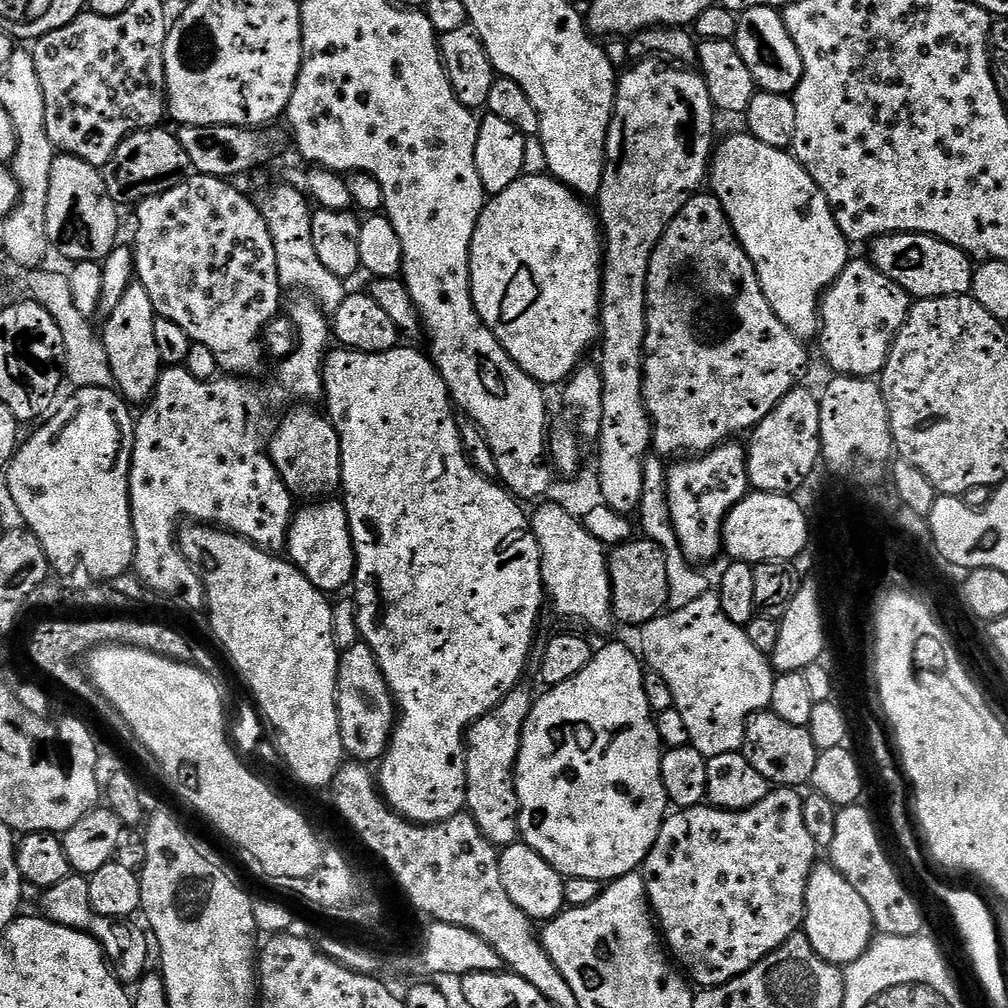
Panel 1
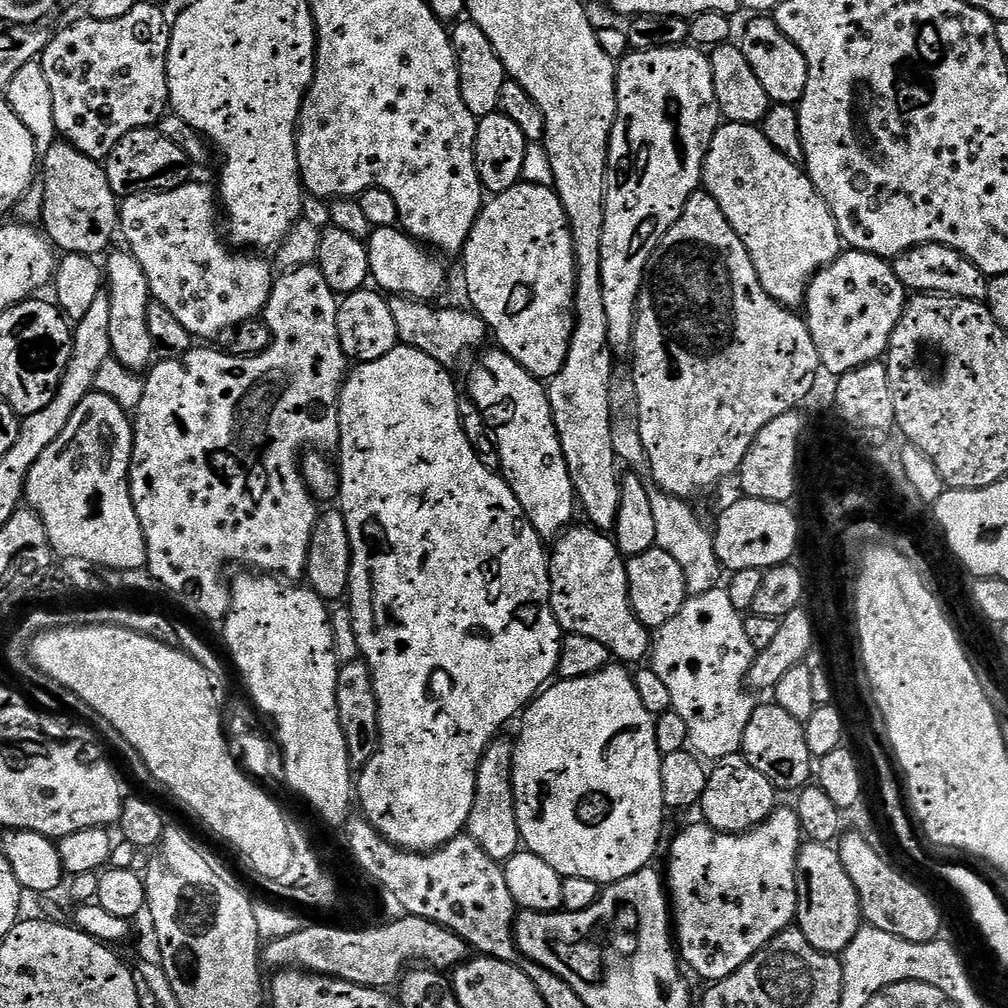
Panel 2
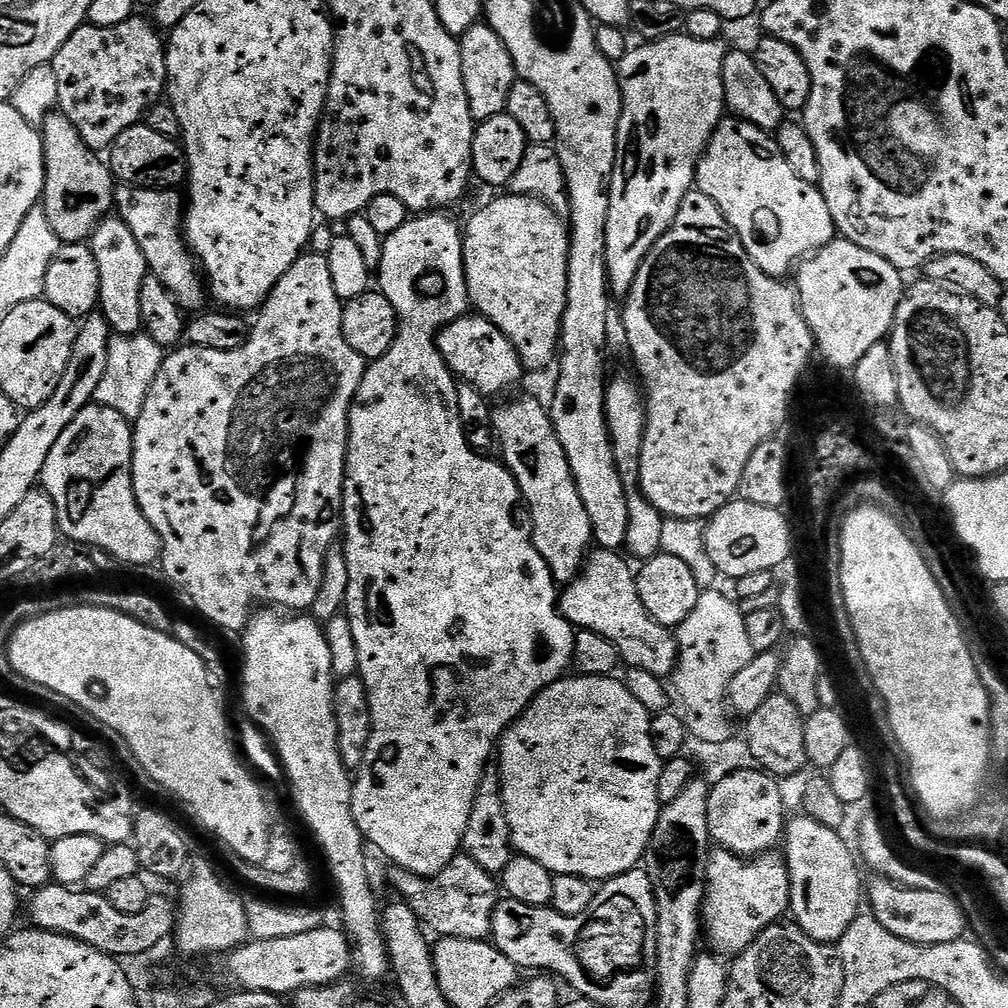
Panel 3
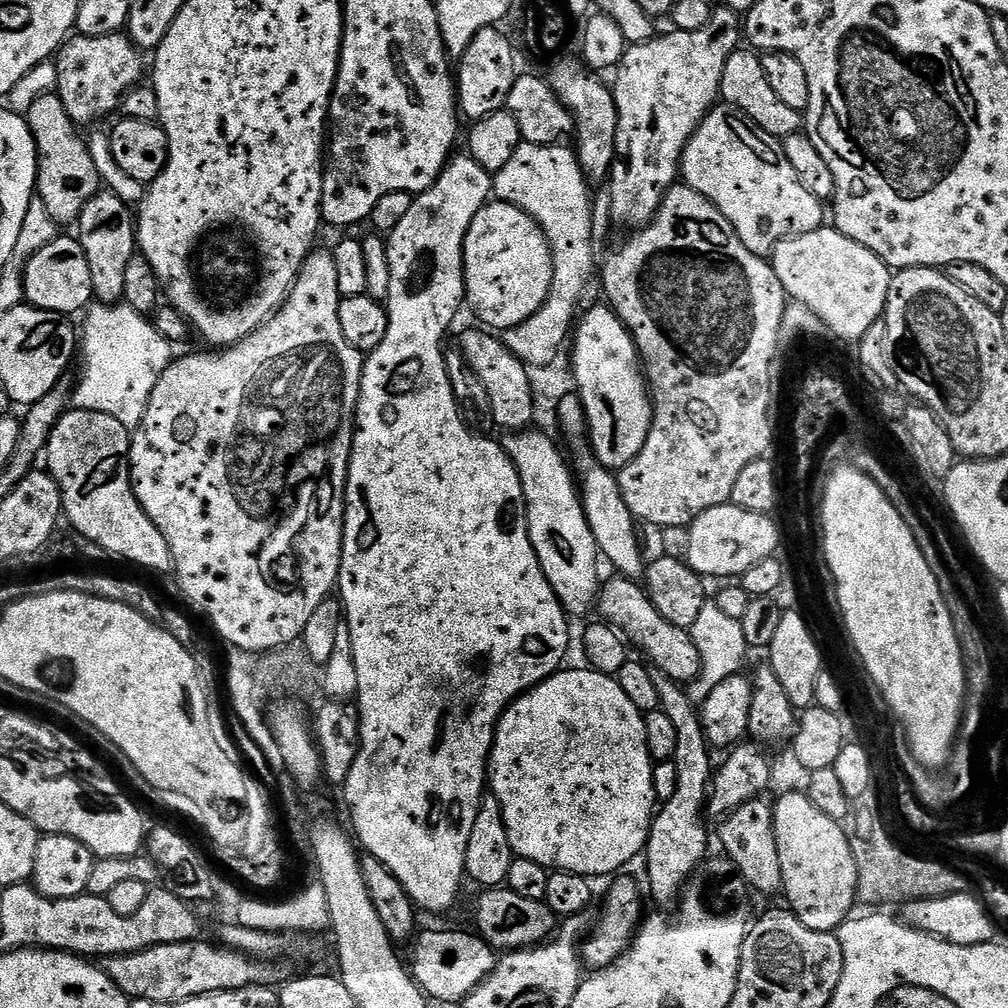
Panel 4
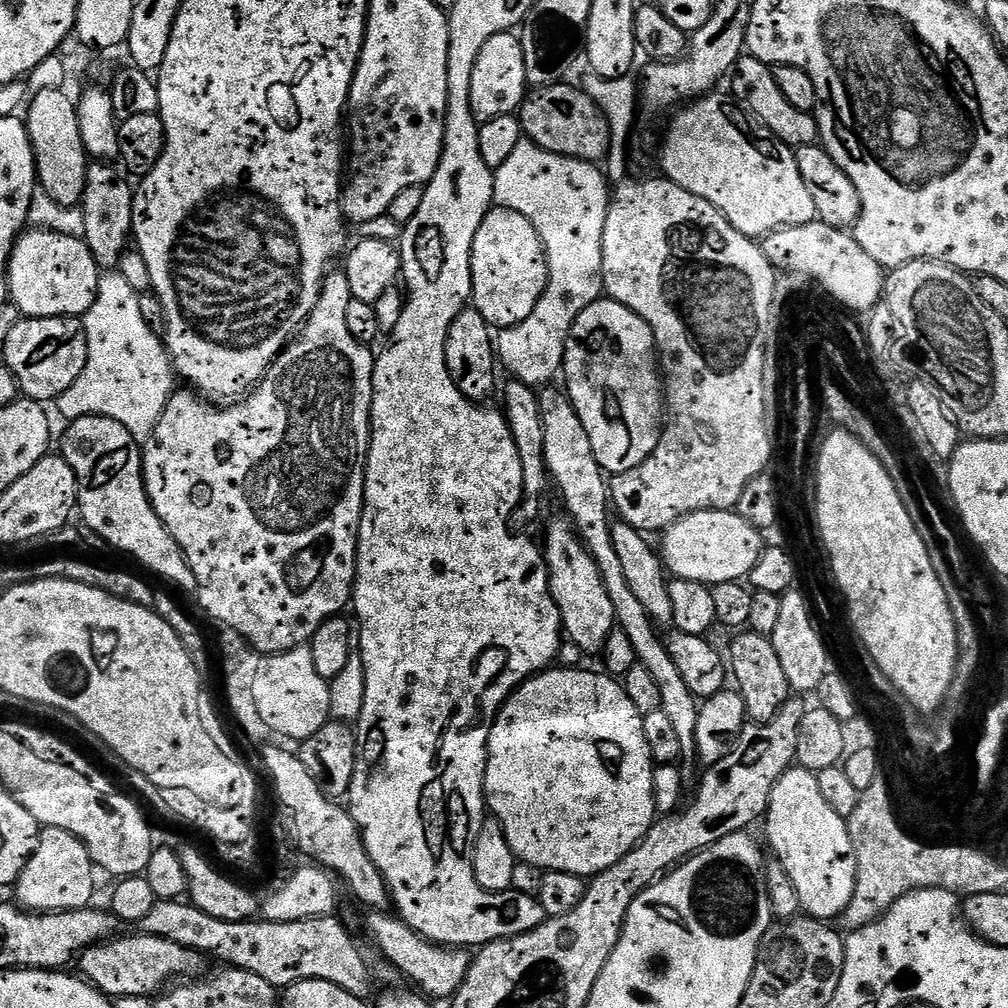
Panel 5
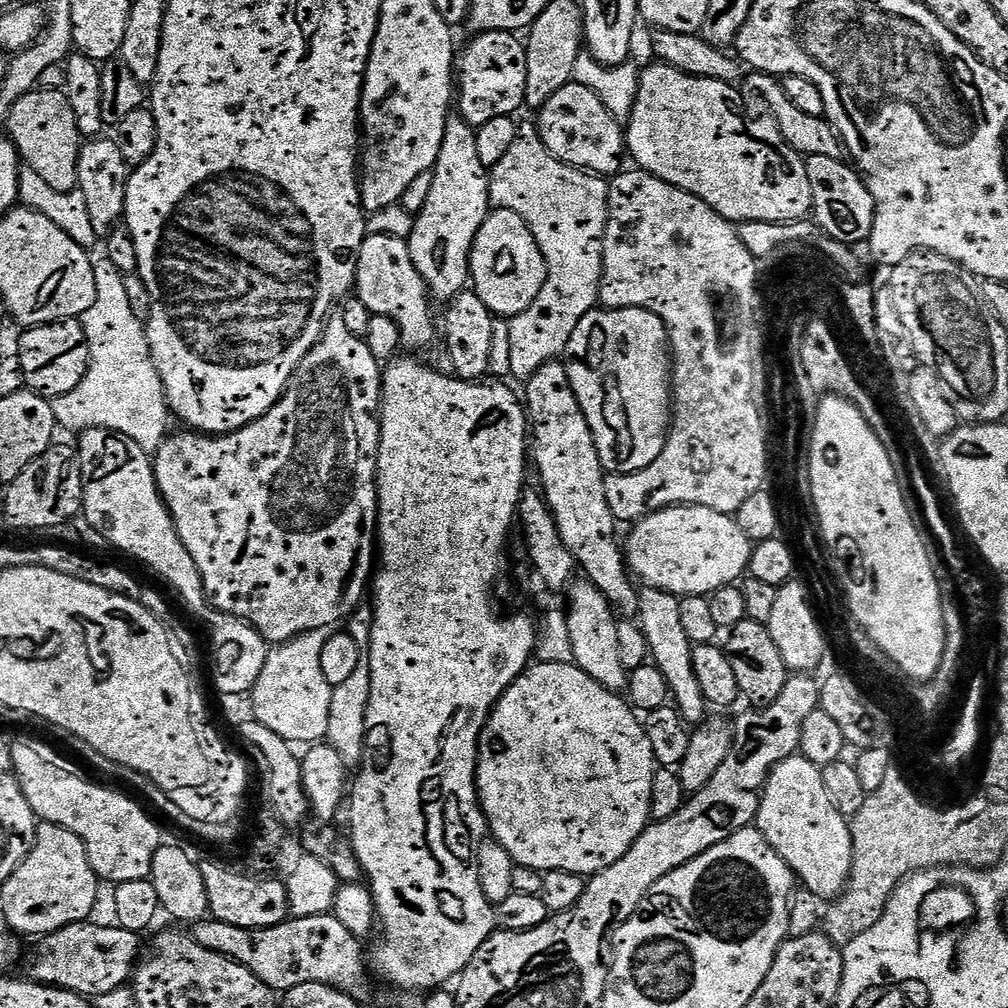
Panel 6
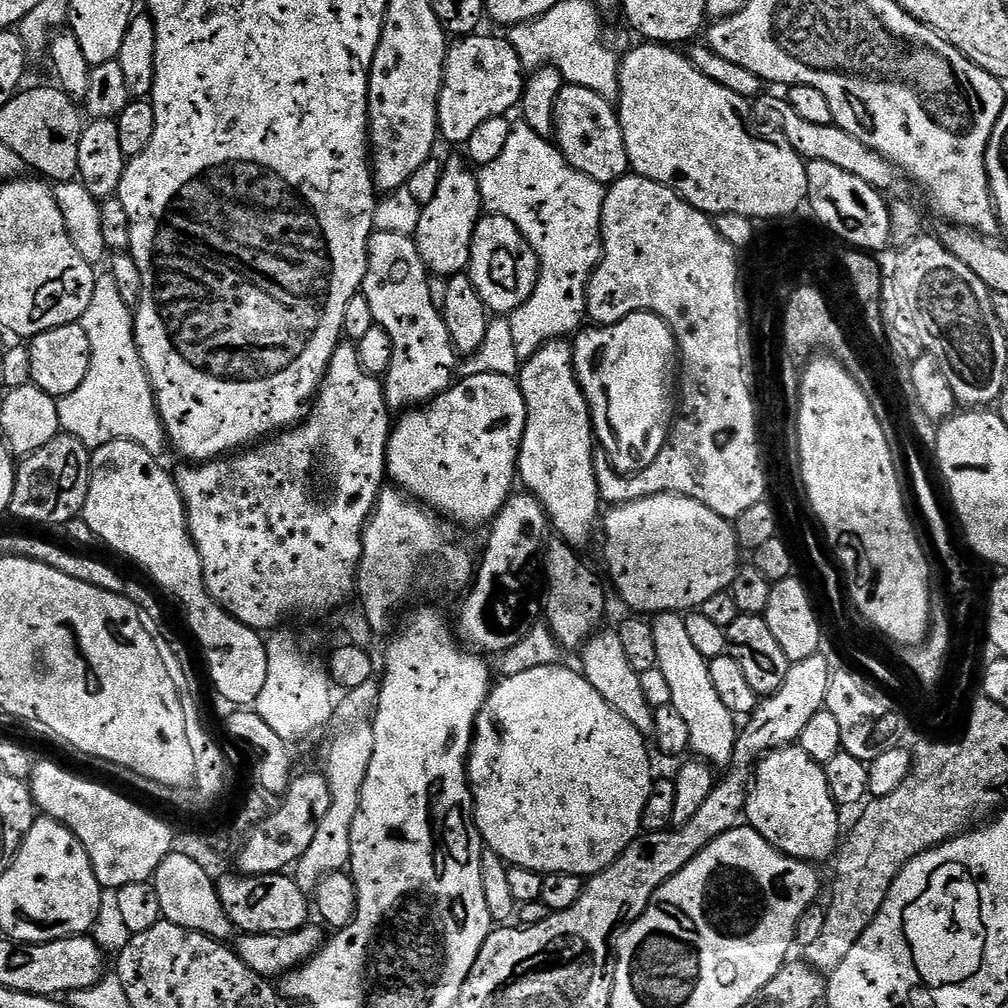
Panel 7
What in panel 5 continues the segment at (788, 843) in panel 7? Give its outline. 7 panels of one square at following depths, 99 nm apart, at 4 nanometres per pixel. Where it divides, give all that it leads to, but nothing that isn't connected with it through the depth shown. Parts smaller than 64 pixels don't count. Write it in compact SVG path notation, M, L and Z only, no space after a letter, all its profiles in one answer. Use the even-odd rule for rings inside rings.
M793 766L784 772L770 794L764 822L764 828L768 831L768 844L776 855L773 857L782 866L782 870L786 870L790 882L794 882L794 890L798 890L801 909L813 920L835 921L848 909L856 893L854 842L850 842L847 820L834 814L834 810L830 810L829 804L826 803L826 798L822 798L822 790L818 790L816 773L807 772L799 766Z

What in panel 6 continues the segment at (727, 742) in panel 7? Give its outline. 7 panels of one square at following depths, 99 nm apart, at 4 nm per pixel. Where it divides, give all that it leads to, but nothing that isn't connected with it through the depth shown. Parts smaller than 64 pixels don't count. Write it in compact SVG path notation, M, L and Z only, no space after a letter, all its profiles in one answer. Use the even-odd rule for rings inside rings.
M647 586L639 589L638 610L635 619L640 625L642 634L646 634L648 655L651 663L662 670L666 677L668 691L674 701L674 707L689 725L696 726L705 719L706 701L702 694L702 686L698 686L698 674L694 674L694 660L692 658L693 645L690 638L686 638L686 630L682 627L681 597L671 596L657 588Z

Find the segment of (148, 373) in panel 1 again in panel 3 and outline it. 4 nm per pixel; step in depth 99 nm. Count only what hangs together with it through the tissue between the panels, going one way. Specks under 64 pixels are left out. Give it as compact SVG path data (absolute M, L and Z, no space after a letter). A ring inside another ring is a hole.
M109 214L92 231L90 247L94 262L98 262L99 311L115 335L126 336L135 333L140 328L142 314L138 303L142 282L150 274L148 263L142 254L142 246L138 246L138 238L130 234L130 226L126 226L126 222L122 222L119 216Z

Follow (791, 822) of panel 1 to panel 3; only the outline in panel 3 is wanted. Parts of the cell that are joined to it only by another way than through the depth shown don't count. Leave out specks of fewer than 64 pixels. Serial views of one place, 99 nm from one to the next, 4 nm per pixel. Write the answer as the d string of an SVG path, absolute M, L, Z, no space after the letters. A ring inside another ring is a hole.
M716 848L706 856L704 899L702 903L702 936L713 953L735 958L745 952L771 924L789 911L790 878L788 865L779 851L761 852L748 859Z

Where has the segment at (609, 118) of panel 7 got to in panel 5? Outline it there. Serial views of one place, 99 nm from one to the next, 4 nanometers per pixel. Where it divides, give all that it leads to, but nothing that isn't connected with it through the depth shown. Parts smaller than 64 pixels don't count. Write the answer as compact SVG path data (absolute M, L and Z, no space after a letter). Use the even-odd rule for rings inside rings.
M569 82L548 84L544 88L529 91L518 109L518 119L527 139L533 140L538 147L559 156L569 156L575 160L600 162L607 157L612 135L599 108L583 87L576 88Z

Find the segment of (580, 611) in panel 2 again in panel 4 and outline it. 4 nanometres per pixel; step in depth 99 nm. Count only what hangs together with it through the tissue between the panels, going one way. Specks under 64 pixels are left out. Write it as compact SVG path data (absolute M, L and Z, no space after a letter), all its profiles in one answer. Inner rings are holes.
M619 574L613 577L613 580L603 581L598 593L598 612L600 608L604 615L601 617L613 628L620 629L635 647L637 644L644 651L643 659L651 667L662 670L662 674L666 674L681 686L691 685L704 670L702 654L698 654L698 646L694 646L691 631L666 622L666 618L662 618L658 610L654 610L654 602L650 602L647 591L637 581Z

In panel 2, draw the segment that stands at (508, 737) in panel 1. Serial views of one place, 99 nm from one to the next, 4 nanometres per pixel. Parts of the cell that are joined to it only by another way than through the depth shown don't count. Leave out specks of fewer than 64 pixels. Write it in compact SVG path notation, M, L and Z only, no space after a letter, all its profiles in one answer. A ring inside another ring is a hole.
M493 739L480 759L474 786L474 806L470 806L470 818L466 829L467 835L472 836L474 842L497 862L508 860L522 848L514 790L512 789L514 744L511 739L500 739Z

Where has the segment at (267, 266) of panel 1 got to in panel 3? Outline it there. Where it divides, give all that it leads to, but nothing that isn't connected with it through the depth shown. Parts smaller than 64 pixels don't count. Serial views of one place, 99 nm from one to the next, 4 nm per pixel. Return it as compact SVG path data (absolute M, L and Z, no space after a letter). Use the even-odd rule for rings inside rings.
M120 184L114 192L114 212L122 222L126 222L126 226L130 226L130 234L138 238L138 246L142 246L149 273L160 277L160 281L181 309L200 310L205 307L206 284L182 235L186 204L181 193L180 196L178 193L176 190L135 188L129 184Z

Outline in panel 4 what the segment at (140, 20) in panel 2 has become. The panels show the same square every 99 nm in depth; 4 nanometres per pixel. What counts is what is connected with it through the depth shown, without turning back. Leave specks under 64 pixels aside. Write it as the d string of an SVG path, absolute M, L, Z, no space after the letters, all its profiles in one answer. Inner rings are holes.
M115 32L105 36L73 35L61 47L54 60L58 70L55 93L59 96L62 106L66 106L66 114L70 114L70 118L76 125L85 126L84 124L96 124L99 120L106 119L111 112L119 113L126 93L137 87L143 81L140 80L143 76L145 79L146 64L144 68L144 56L145 53L137 48L132 41L132 37L124 32Z

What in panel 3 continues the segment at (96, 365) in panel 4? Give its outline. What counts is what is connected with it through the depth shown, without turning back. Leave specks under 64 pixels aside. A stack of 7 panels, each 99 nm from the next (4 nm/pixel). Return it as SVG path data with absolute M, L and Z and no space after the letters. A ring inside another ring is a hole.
M113 335L108 342L106 374L102 374L102 382L98 382L95 403L110 410L118 410L118 414L122 414L129 422L135 422L138 414L142 414L146 394L150 394L150 386L162 366L165 355L165 349L160 348L158 342L146 335Z

